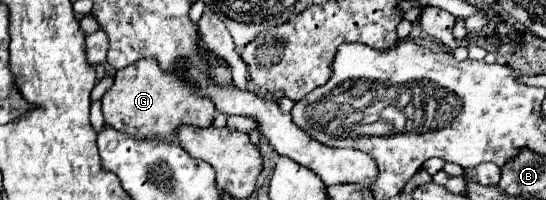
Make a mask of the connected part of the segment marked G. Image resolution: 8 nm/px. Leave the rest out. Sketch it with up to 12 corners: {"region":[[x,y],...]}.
{"region":[[156,59],[116,73],[106,125],[134,139],[174,141],[210,127],[216,107]]}

